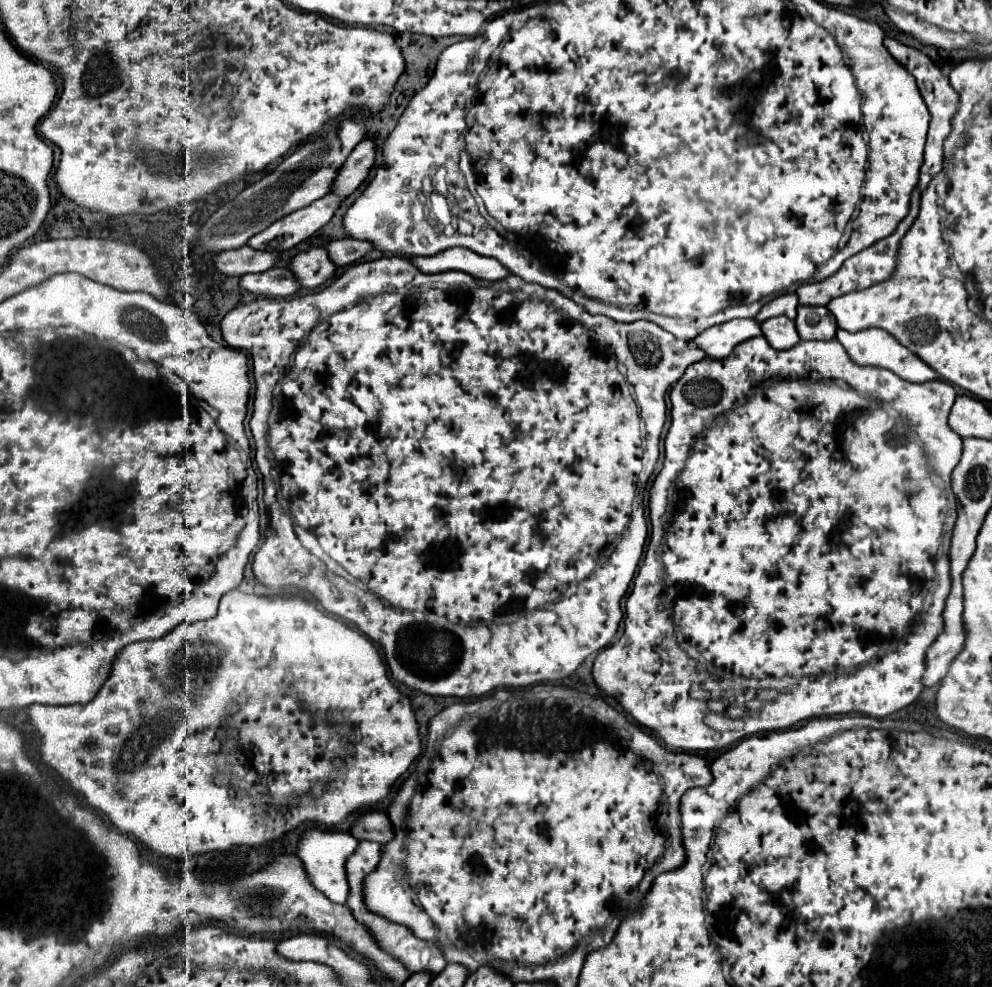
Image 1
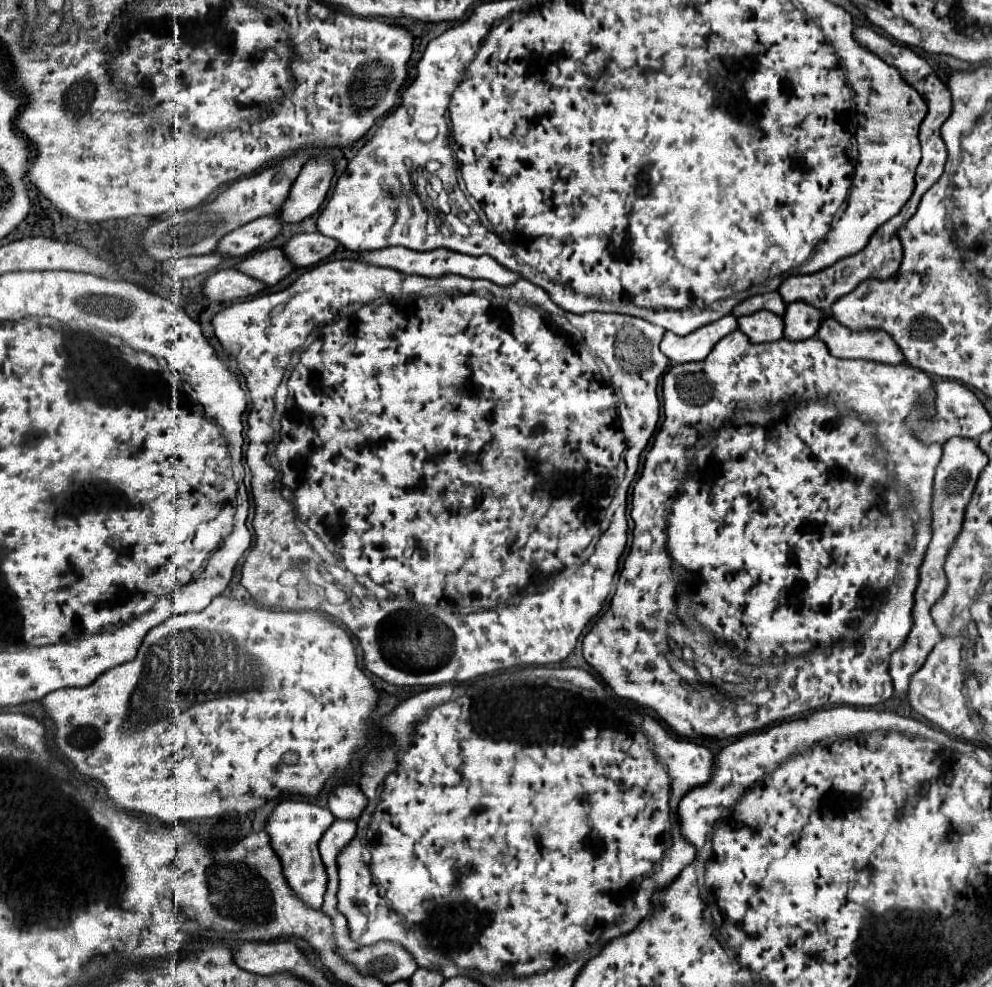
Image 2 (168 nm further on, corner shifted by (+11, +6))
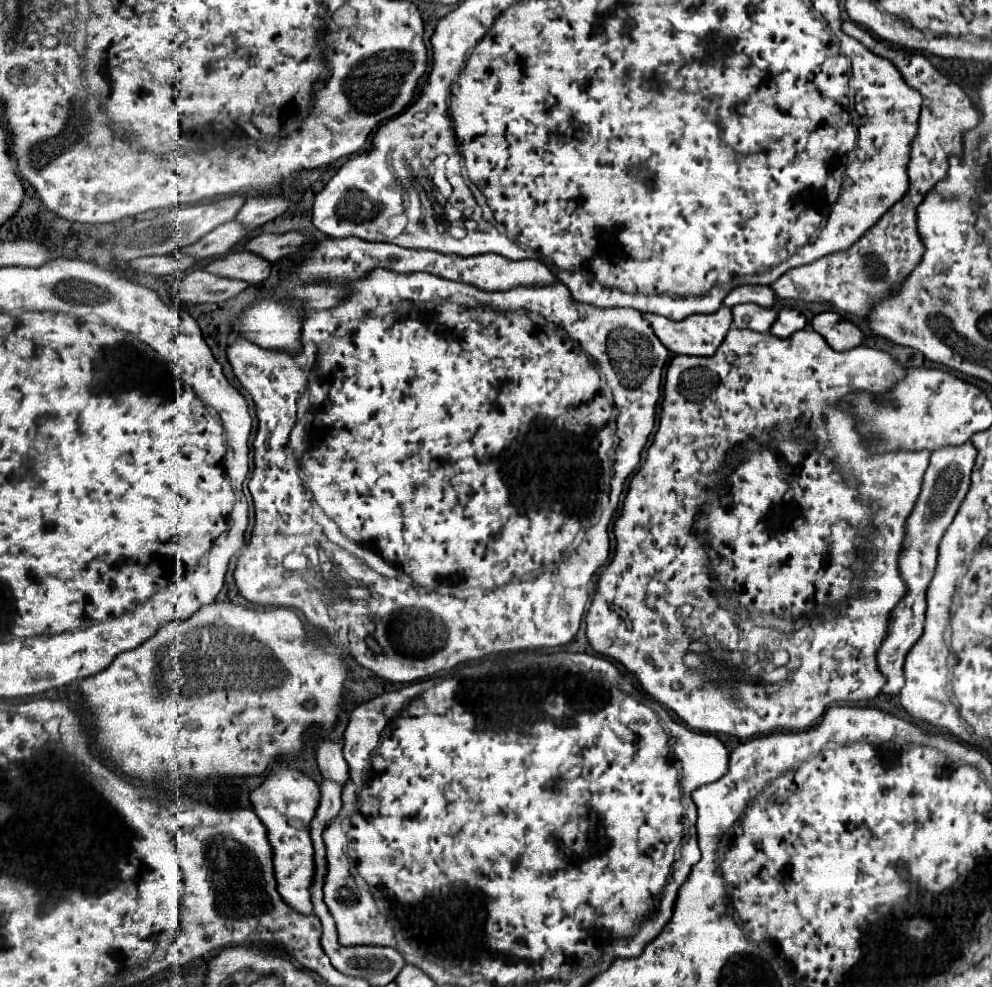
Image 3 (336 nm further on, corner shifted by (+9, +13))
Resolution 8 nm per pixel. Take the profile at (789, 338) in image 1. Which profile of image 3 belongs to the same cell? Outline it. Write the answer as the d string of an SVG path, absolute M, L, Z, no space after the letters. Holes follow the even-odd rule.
M755 303L735 305L733 309L733 325L739 329L751 329L757 333L767 333L777 319L775 309L765 309Z

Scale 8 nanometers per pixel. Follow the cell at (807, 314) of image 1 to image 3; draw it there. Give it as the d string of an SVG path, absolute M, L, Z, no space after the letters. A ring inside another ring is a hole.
M783 307L783 309L779 311L777 321L775 321L773 327L771 327L771 333L777 335L777 337L789 337L791 333L803 329L805 325L807 325L807 319L805 319L805 315L803 315L801 311Z

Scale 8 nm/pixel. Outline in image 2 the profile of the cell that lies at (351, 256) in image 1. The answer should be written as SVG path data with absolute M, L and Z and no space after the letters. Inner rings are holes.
M319 232L295 234L281 250L295 268L307 268L325 260L337 248L337 240L331 240Z

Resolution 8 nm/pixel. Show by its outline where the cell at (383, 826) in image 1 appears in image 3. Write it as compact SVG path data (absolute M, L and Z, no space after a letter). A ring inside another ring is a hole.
M317 739L315 755L317 755L317 763L323 779L331 779L343 787L349 779L349 765L343 759L341 745L329 739Z

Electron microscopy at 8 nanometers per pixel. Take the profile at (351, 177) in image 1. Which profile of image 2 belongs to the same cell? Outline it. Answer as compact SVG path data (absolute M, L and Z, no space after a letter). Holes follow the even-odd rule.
M321 156L317 160L309 160L293 182L287 200L277 210L277 218L281 218L281 222L301 222L317 212L331 186L331 178L333 164L329 158Z

